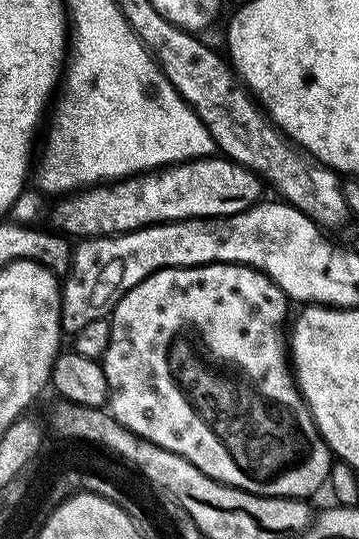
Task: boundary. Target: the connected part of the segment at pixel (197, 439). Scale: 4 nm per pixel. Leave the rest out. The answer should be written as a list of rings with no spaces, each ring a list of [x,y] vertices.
[[[199,264],[196,268],[159,268],[152,276],[147,276],[142,282],[138,282],[138,286],[134,286],[123,296],[112,309],[110,313],[110,346],[104,351],[102,363],[104,365],[104,373],[106,374],[106,382],[108,383],[108,399],[107,407],[110,414],[120,425],[126,430],[133,432],[135,436],[140,436],[143,440],[148,440],[152,444],[157,444],[159,448],[170,450],[174,454],[178,454],[182,458],[186,458],[186,462],[190,462],[194,466],[198,466],[198,470],[202,470],[202,474],[206,474],[210,478],[214,478],[223,484],[229,484],[232,488],[241,488],[247,492],[252,492],[256,496],[294,496],[297,498],[312,498],[312,495],[326,484],[329,479],[329,472],[332,470],[334,457],[328,450],[328,443],[320,436],[316,423],[312,420],[312,414],[308,410],[307,404],[304,402],[303,396],[300,395],[299,388],[294,383],[293,373],[290,371],[289,361],[286,359],[286,340],[280,337],[280,323],[284,320],[284,315],[288,312],[290,301],[269,276],[264,272],[257,272],[254,268],[247,268],[244,264]]]

